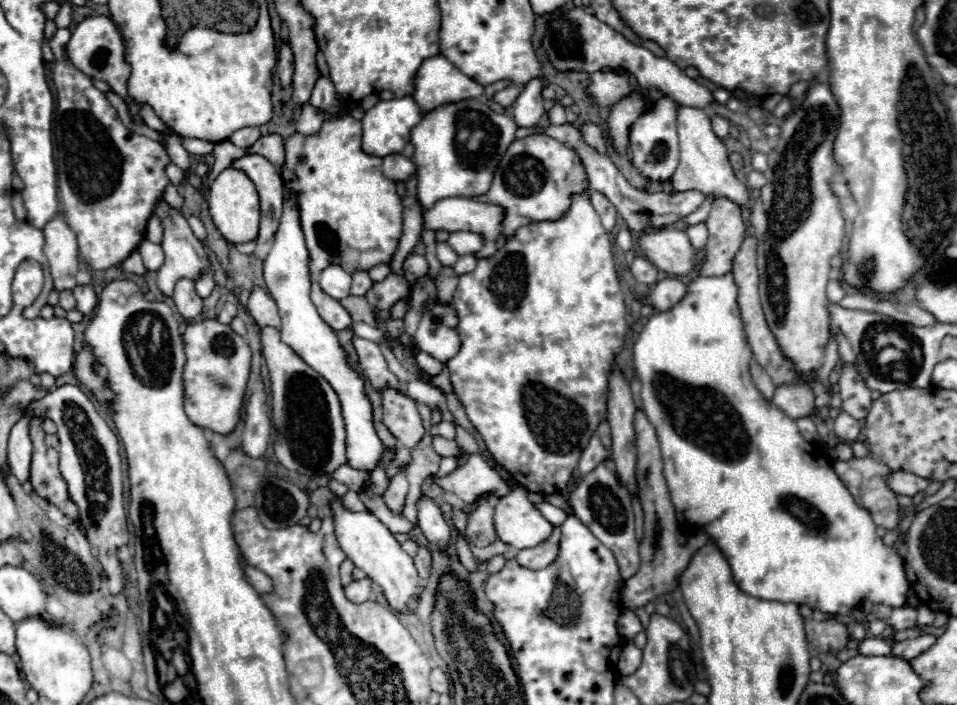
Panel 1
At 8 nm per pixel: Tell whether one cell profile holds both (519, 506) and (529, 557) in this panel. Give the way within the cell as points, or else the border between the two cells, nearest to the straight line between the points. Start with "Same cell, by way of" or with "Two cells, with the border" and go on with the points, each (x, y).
Two cells, with the border (516, 552), (521, 551), (523, 548), (538, 546), (541, 542), (544, 542), (551, 536), (555, 524)

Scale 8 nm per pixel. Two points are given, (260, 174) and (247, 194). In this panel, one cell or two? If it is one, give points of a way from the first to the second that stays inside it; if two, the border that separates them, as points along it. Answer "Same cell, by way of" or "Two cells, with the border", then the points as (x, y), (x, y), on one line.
Two cells, with the border (231, 167), (245, 172), (257, 187), (258, 195), (260, 196), (260, 228), (258, 229), (256, 240)

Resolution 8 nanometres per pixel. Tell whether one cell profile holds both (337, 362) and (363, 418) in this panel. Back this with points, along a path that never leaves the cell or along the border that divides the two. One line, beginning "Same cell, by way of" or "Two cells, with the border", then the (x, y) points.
Same cell, by way of (355, 390)

